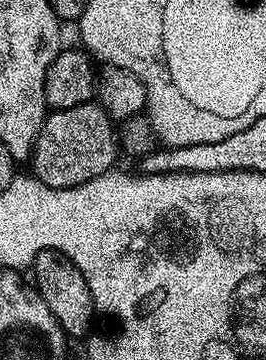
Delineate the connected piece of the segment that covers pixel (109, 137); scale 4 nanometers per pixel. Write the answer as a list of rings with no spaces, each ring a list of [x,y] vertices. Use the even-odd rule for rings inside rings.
[[[99,102],[74,105],[61,111],[49,110],[32,147],[31,174],[40,183],[54,189],[77,187],[113,170],[117,166],[116,151],[118,155],[117,124]]]

